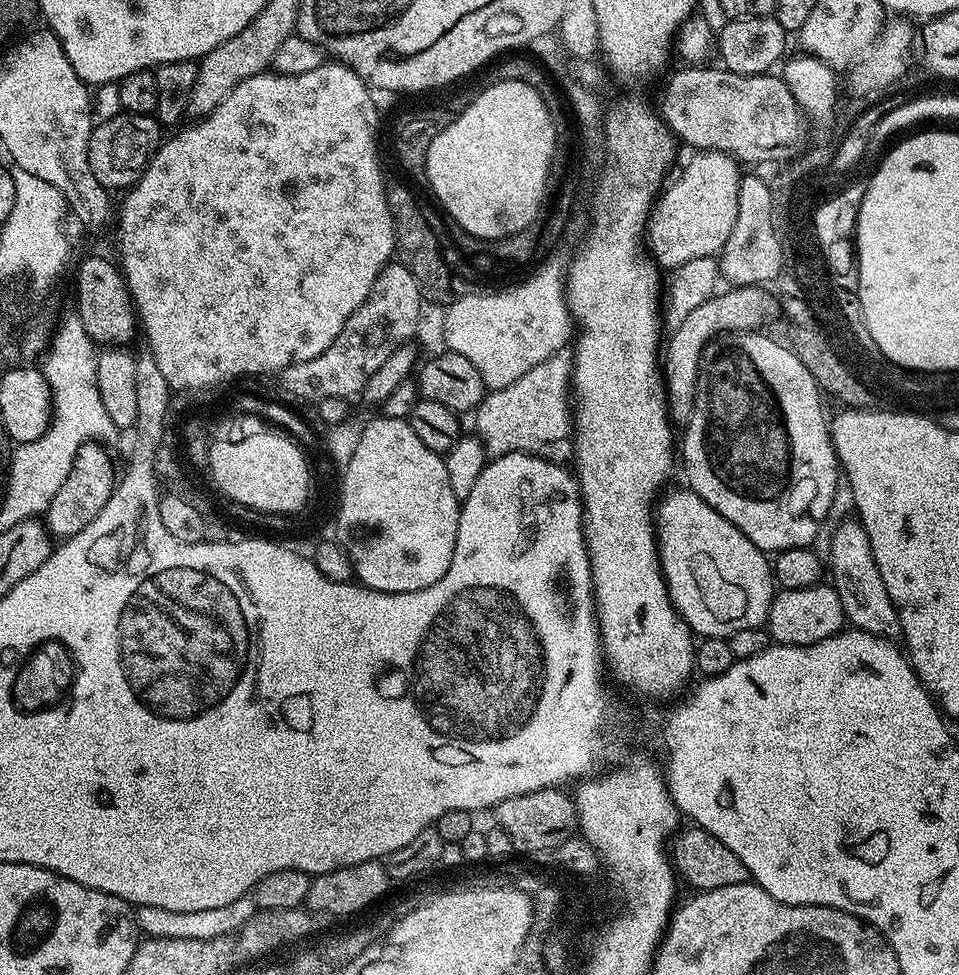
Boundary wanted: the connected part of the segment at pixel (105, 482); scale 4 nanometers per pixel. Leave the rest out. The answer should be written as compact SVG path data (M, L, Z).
M89 442L78 450L66 482L62 482L58 494L54 494L48 503L46 527L53 537L67 538L86 530L86 526L90 526L90 522L102 514L102 506L106 506L116 491L118 472L112 469L112 460L104 448L107 447L103 443Z

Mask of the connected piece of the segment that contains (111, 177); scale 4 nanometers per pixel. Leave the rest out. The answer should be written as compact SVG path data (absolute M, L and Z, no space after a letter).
M121 111L120 116L112 116L93 127L88 139L88 165L98 178L98 182L109 190L127 190L140 179L148 161L156 155L162 143L162 125L155 115L143 116L133 112Z

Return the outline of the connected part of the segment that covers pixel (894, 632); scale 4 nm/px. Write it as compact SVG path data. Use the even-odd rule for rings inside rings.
M851 519L833 538L828 556L826 552L826 568L830 576L832 572L831 587L835 588L842 602L845 621L851 627L895 641L900 636L900 619L896 607L890 602L890 594L886 594L886 582L882 582L882 574L878 574L878 562L874 562L874 550L870 550L870 538L866 530L859 519Z

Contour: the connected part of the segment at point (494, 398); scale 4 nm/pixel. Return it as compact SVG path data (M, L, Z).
M556 353L510 385L489 391L477 404L475 433L485 455L490 458L508 453L538 452L572 430L570 413L571 357Z

